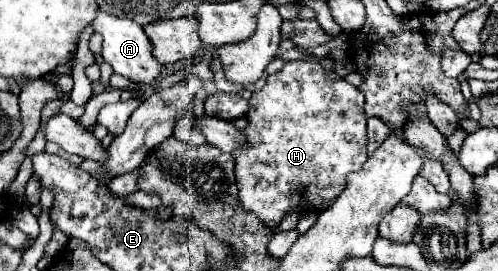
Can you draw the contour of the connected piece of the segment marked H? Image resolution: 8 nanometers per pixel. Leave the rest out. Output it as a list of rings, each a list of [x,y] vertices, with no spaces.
[[[294,60],[282,72],[268,76],[264,88],[252,94],[246,118],[250,122],[242,130],[246,146],[232,152],[240,188],[238,198],[246,210],[254,212],[270,228],[278,228],[280,220],[290,212],[322,212],[322,206],[334,202],[342,188],[346,188],[346,176],[358,172],[366,162],[364,96],[336,72],[326,72],[316,60]]]

